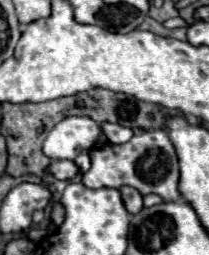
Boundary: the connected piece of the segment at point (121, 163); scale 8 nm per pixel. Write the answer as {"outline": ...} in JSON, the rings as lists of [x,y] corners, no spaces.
{"outline":[[[150,129],[136,133],[128,143],[124,145],[112,145],[104,139],[100,139],[94,149],[90,151],[92,167],[84,173],[82,183],[88,189],[100,189],[100,187],[112,187],[120,189],[122,185],[130,185],[138,189],[142,195],[156,193],[166,203],[168,201],[180,201],[178,193],[178,159],[174,145],[168,137],[168,131],[164,129]]]}

